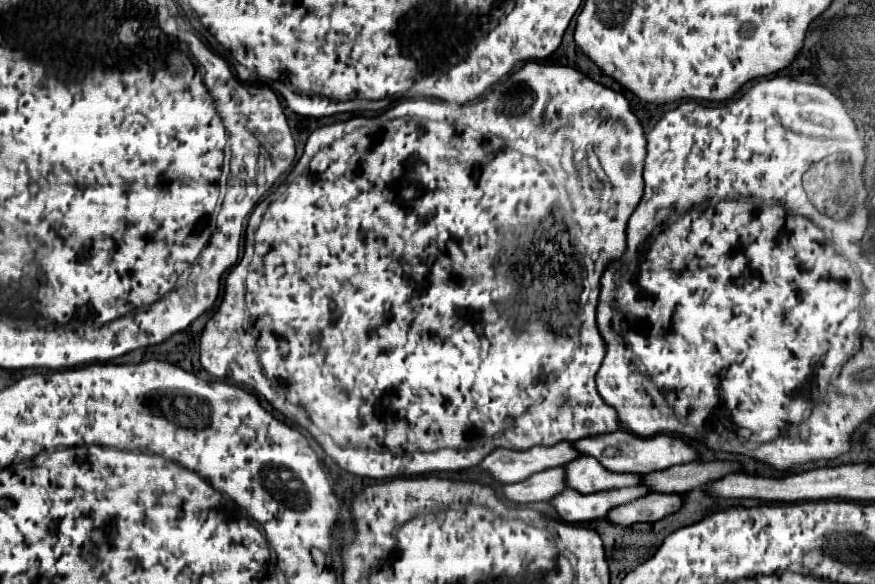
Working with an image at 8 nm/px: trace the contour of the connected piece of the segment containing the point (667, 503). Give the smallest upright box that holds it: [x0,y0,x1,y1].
[608,494,684,526]

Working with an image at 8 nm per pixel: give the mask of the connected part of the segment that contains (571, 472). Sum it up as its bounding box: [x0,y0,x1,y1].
[566,458,640,494]

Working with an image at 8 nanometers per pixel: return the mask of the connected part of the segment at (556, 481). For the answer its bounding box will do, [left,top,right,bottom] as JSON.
[502,466,566,504]

